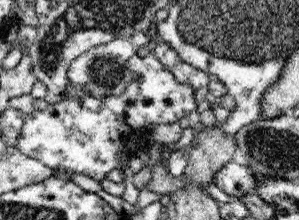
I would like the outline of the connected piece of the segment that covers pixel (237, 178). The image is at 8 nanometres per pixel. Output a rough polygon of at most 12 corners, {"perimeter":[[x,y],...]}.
{"perimeter":[[227,162],[217,185],[229,196],[258,192],[259,179],[250,167]]}

